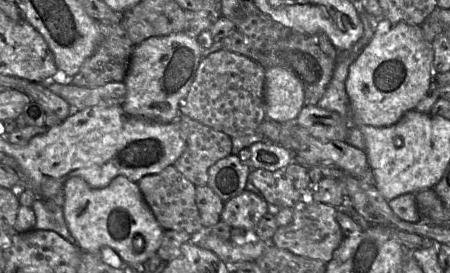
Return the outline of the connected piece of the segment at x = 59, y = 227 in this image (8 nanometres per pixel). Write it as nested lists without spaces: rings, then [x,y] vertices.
[[[35,199],[31,206],[36,216],[35,229],[54,231],[73,245],[77,245],[70,233],[63,208],[54,201]]]

